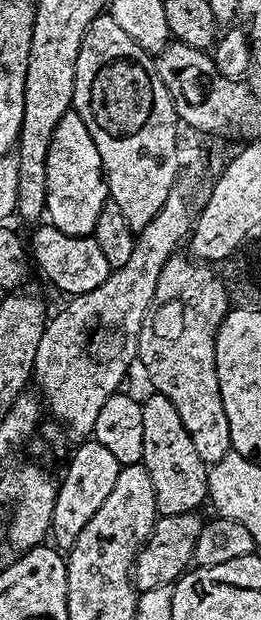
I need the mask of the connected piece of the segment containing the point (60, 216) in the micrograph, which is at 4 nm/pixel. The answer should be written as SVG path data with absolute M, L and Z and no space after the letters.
M74 109L66 111L61 121L57 121L57 127L53 129L45 161L45 185L45 215L50 226L61 229L61 233L69 233L73 237L94 236L97 217L109 201L107 176L103 174L101 153L97 153L97 145L93 145L93 137L85 121L81 121Z

